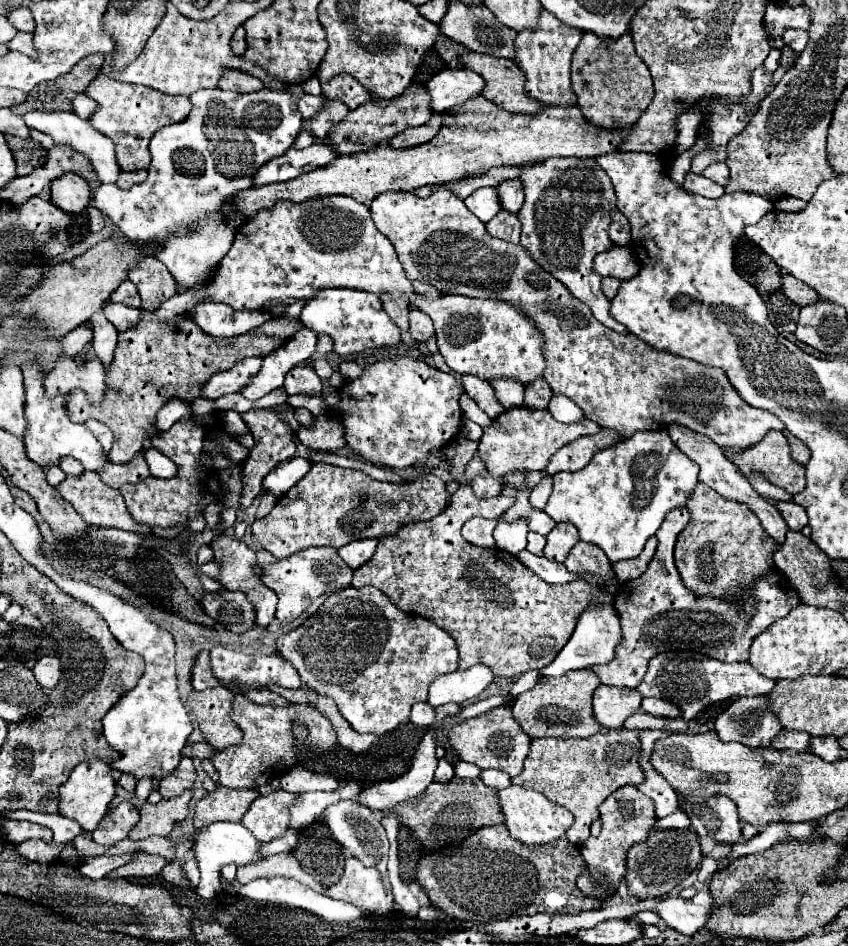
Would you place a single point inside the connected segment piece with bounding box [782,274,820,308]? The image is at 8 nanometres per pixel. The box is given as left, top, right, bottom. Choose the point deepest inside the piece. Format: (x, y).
(802, 295)

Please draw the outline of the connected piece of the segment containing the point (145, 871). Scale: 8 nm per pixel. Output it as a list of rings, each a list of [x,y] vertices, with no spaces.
[[[136,850],[134,852],[136,858],[130,860],[128,864],[112,870],[108,874],[108,878],[144,878],[144,876],[156,876],[164,864],[162,864],[162,858],[156,858],[144,850]]]

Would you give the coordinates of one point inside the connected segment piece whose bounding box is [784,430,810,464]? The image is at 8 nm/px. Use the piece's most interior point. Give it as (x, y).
(800, 454)

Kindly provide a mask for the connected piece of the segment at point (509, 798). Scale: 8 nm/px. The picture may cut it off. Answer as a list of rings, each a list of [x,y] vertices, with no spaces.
[[[510,784],[504,790],[498,790],[498,802],[504,814],[504,824],[510,832],[510,836],[526,846],[542,846],[548,842],[558,840],[566,834],[566,830],[572,826],[574,818],[572,814],[554,802],[550,802],[544,794],[536,794],[534,790],[526,790],[522,786]]]

